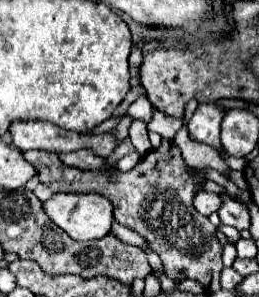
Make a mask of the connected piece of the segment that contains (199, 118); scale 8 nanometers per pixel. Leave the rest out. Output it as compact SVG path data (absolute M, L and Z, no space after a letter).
M201 103L189 121L191 137L195 141L203 141L211 145L213 149L223 151L219 141L219 125L223 121L223 115L225 115L225 109L221 109L217 103Z

